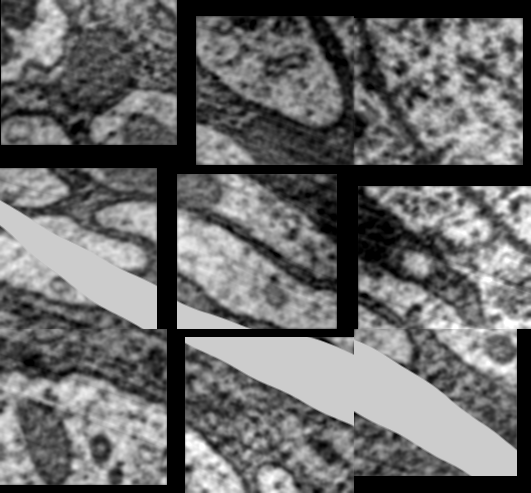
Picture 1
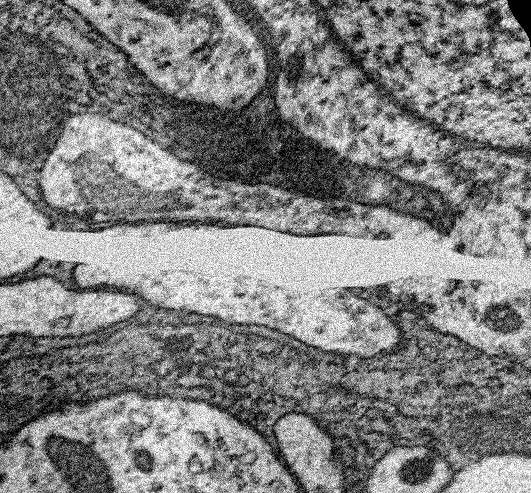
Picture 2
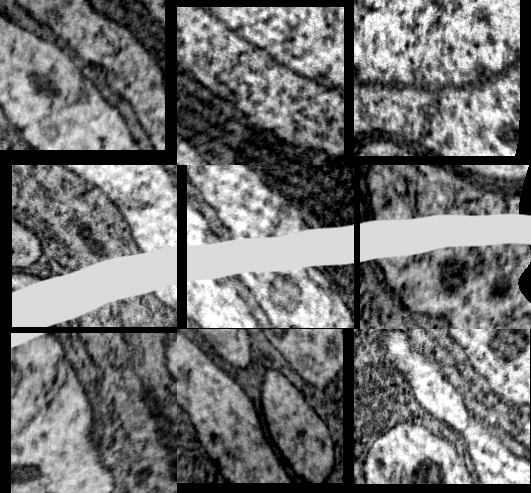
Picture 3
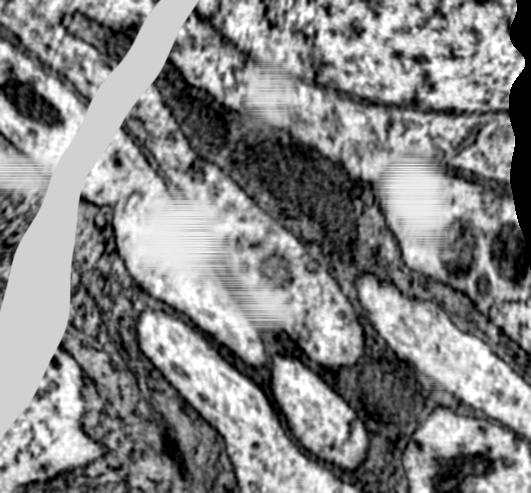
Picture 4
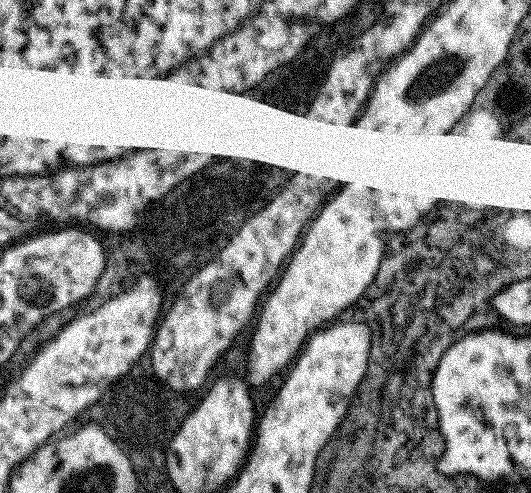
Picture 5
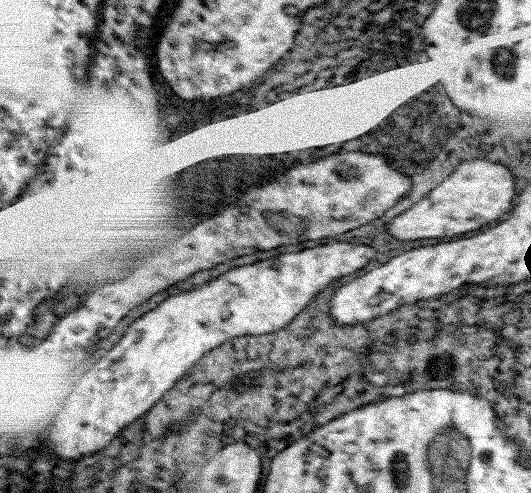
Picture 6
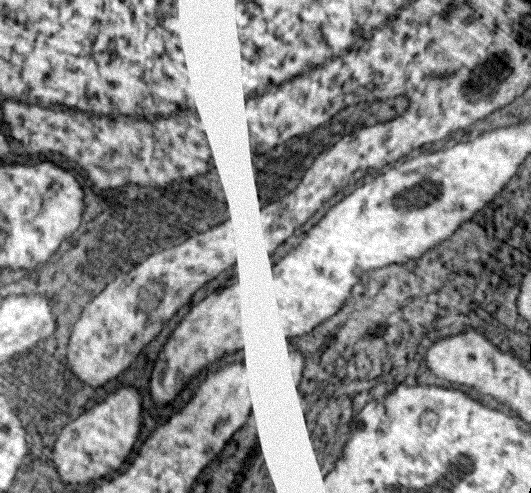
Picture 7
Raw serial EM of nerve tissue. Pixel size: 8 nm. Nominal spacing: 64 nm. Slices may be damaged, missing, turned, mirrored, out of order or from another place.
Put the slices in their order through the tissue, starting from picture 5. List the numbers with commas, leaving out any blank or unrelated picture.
5, 4, 7, 3, 6, 1, 2

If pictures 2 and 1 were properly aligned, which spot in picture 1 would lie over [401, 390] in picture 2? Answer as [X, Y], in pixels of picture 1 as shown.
[362, 439]

